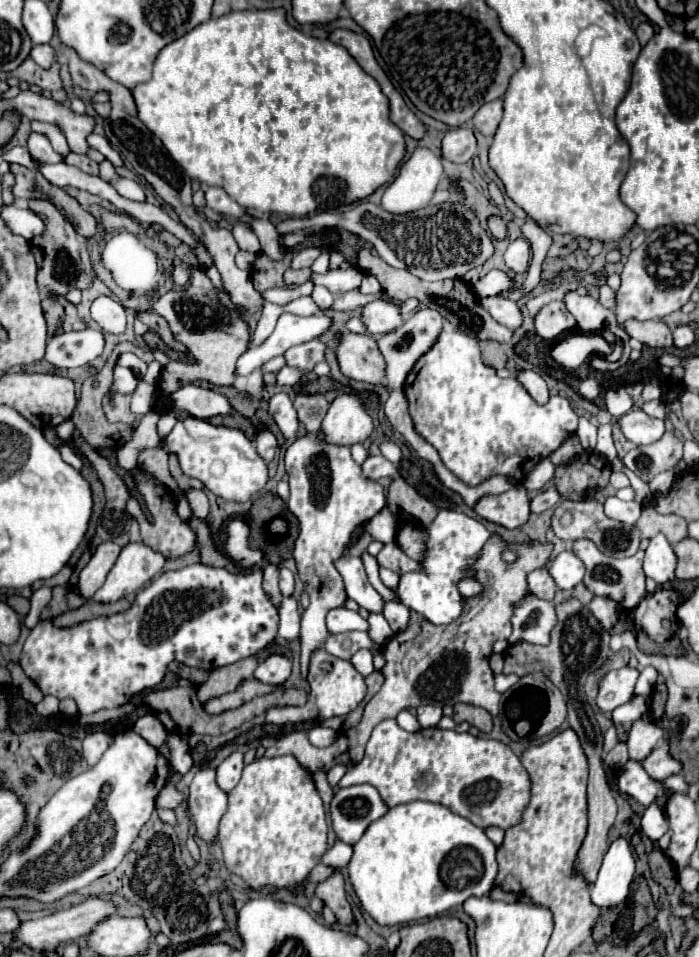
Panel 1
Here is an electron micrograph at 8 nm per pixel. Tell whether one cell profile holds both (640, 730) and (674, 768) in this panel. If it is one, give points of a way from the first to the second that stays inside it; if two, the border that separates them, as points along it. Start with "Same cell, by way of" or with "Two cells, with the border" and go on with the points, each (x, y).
Two cells, with the border (641, 763), (643, 759), (645, 759), (647, 755), (650, 754), (650, 752), (657, 745), (659, 745), (659, 743), (661, 743), (661, 741), (667, 736)

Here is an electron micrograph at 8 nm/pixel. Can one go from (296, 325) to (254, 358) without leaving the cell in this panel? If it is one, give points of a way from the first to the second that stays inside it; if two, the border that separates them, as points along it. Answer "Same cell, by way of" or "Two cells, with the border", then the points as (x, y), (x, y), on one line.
Same cell, by way of (275, 339)

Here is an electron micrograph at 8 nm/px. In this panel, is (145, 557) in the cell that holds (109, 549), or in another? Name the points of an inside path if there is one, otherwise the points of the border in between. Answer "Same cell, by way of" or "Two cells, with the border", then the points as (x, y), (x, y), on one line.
Two cells, with the border (92, 600), (94, 594), (106, 581), (108, 572), (110, 572), (114, 562), (116, 562), (120, 555), (121, 548)

